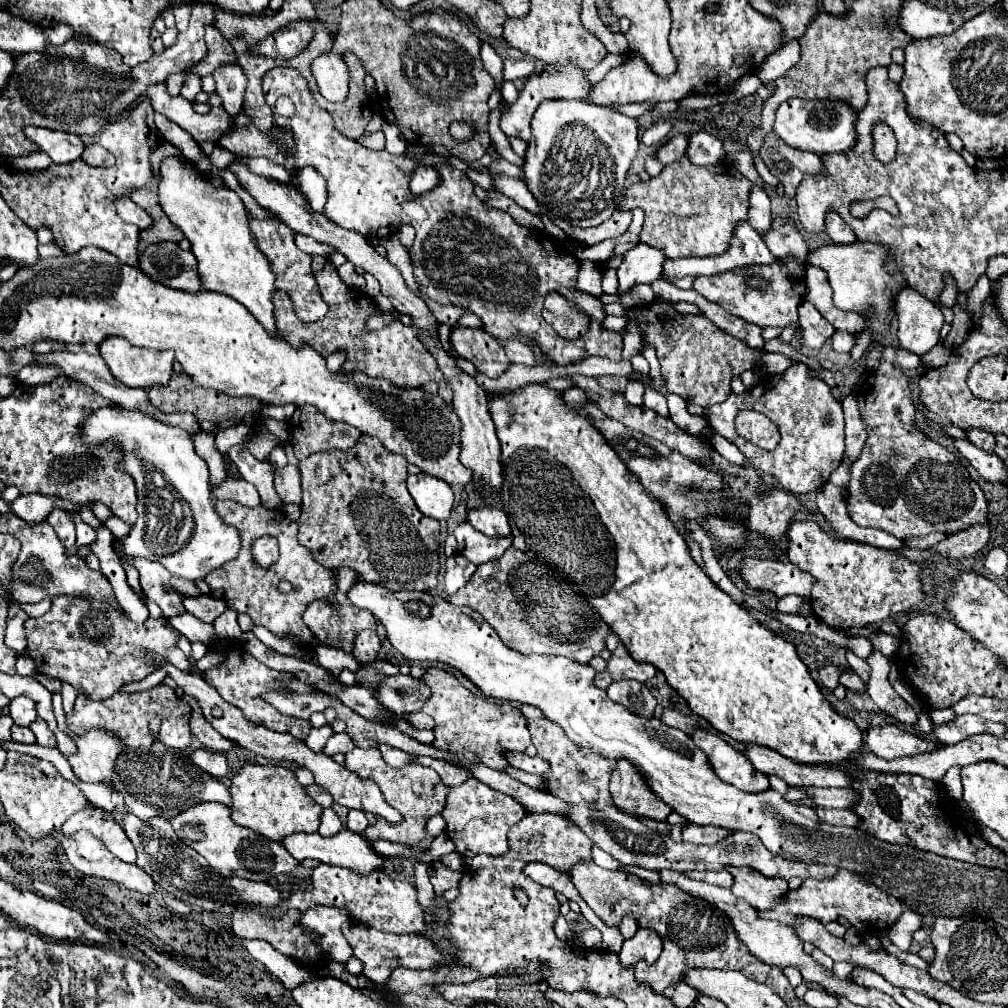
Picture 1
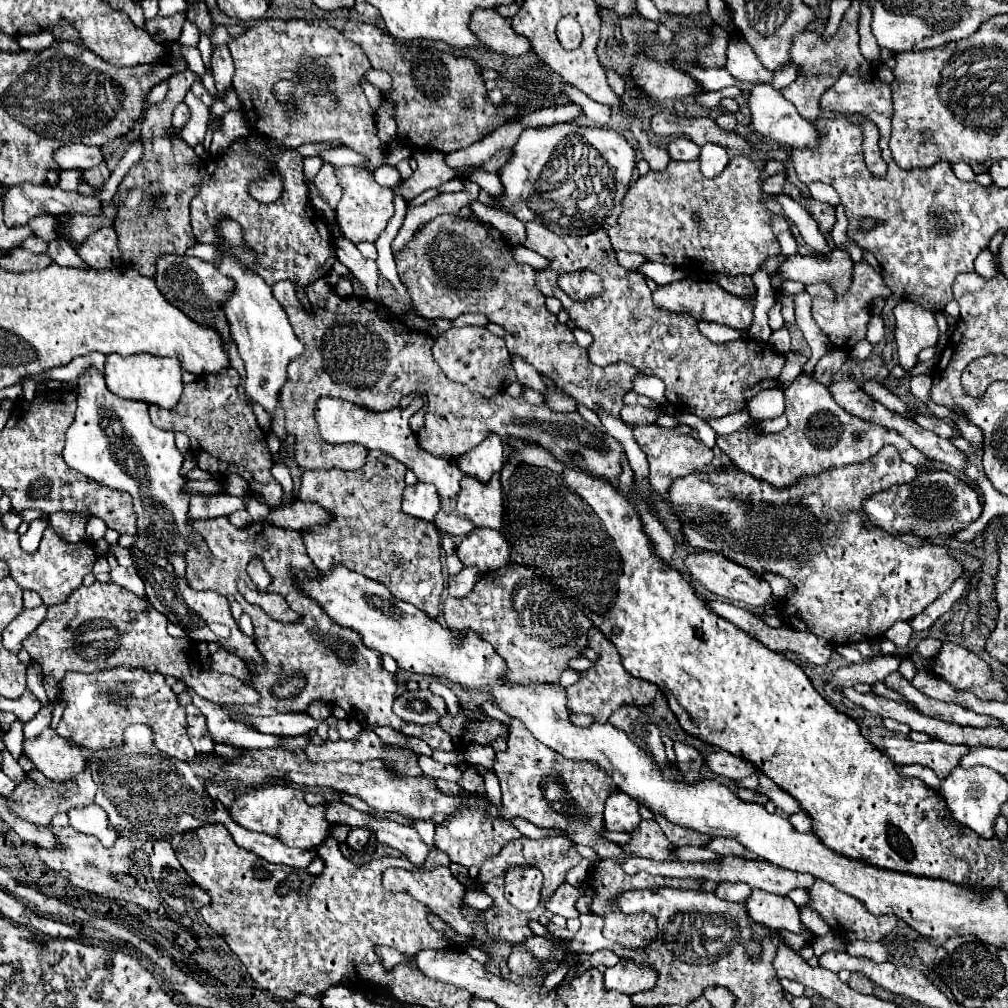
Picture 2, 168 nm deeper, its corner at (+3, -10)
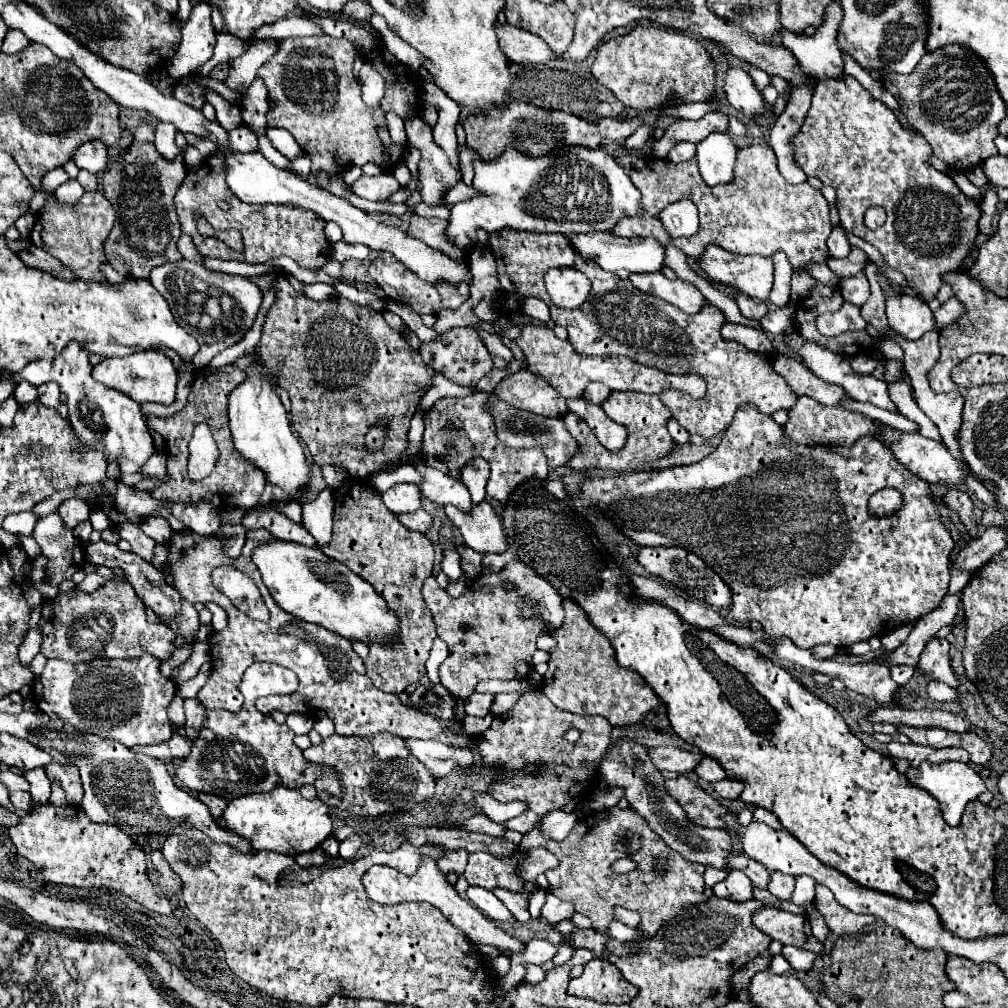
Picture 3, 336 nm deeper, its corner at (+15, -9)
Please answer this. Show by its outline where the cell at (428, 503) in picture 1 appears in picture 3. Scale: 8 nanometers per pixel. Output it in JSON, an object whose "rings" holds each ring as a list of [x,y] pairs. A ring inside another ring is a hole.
{"rings":[[[394,484],[382,494],[382,500],[390,512],[414,512],[420,508],[420,490],[416,484]]]}

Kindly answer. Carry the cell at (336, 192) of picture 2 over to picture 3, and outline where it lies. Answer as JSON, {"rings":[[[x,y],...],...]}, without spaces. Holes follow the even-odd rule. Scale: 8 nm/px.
{"rings":[[[328,34],[308,38],[306,46],[308,50],[298,54],[296,42],[286,38],[280,42],[278,54],[258,70],[258,76],[266,82],[268,96],[274,102],[274,108],[268,110],[268,126],[288,130],[304,154],[312,158],[308,182],[314,186],[314,172],[318,170],[338,174],[348,166],[374,162],[382,166],[384,172],[392,172],[404,162],[404,150],[390,142],[384,110],[380,106],[370,108],[362,102],[360,82],[352,72],[356,48],[348,40],[338,40]]]}

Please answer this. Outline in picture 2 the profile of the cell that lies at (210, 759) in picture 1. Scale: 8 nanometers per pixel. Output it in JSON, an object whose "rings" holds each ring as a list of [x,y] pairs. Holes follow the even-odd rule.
{"rings":[[[206,781],[206,791],[208,791],[208,795],[210,795],[212,799],[222,801],[226,807],[230,807],[230,805],[234,803],[234,799],[236,799],[236,795],[234,795],[228,787],[218,785],[218,783],[214,783],[214,781]]]}

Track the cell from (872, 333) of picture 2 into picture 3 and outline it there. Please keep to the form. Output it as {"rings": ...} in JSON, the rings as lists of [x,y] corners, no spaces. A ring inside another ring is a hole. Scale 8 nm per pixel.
{"rings":[[[844,302],[838,312],[822,314],[816,322],[818,322],[818,330],[824,336],[836,336],[836,334],[842,334],[846,330],[866,328],[864,318],[860,316],[860,308],[856,308],[854,304],[848,304],[848,302]]]}

